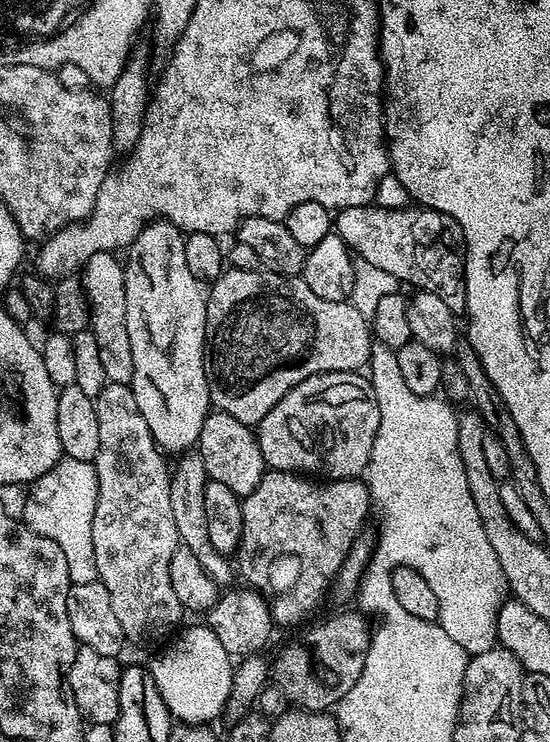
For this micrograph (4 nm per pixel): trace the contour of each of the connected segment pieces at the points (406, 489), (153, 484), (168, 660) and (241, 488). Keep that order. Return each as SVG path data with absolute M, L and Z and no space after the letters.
M373 343L371 368L370 379L378 402L380 421L376 441L368 459L366 483L375 507L377 504L385 512L385 516L380 524L380 536L378 532L378 539L374 544L372 560L360 582L359 611L364 613L367 608L380 608L380 612L392 612L392 608L399 604L392 585L392 572L396 568L413 568L418 574L422 574L422 578L426 578L426 582L430 582L430 590L434 590L438 598L444 628L456 640L463 642L469 653L495 648L498 644L500 607L504 604L504 595L507 597L510 590L470 494L464 462L458 448L457 413L452 413L453 405L443 399L414 394L414 390L406 386L406 381L398 370L395 351L386 345Z
M169 472L146 482L132 474L116 476L114 482L99 480L97 518L92 523L96 573L111 592L114 614L129 641L160 638L184 615L170 578L170 564L180 548L171 509L171 477Z
M201 624L149 665L169 713L183 723L203 725L222 716L232 692L234 662L212 628Z
M209 411L200 431L198 451L204 459L208 479L222 482L222 486L234 490L234 494L241 498L249 496L264 477L266 465L255 431L249 425L238 422L238 418L225 412Z

